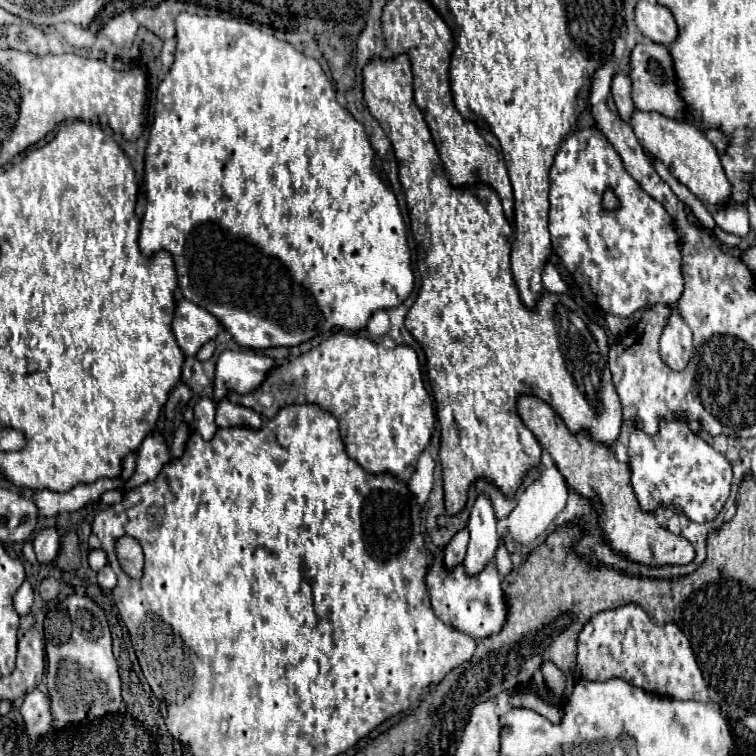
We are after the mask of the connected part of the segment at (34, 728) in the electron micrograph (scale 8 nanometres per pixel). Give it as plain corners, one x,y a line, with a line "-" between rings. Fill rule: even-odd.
36,687
30,691
20,707
20,713
24,717
28,735
36,739
38,735
44,735
52,727
52,711
50,711
50,697
44,689

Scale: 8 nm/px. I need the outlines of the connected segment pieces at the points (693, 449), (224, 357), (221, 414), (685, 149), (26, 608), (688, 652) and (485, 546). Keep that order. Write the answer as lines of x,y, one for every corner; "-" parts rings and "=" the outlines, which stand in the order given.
660,419
660,429
656,435
644,433
640,423
634,421
630,425
628,463
632,473
632,489
640,507
648,513
654,513
662,505
676,507
690,521
706,523
716,519
730,495
730,461
680,419
=
224,351
216,361
214,401
230,393
250,393
264,381
264,373
272,367
272,359
254,351
=
224,399
216,407
216,425
218,427
252,427
252,429
258,429
262,425
262,417
248,407
242,407
238,403
=
634,111
630,123
640,145
646,151
650,151
656,159
660,159
666,167
670,167
670,173
704,203
704,207
710,211
710,215
714,217
716,225
722,231
738,237
748,235
750,225
748,225
746,205
732,201
732,183
728,181
722,169
720,155
698,127
686,121
680,123
668,117
660,117
658,113
642,113
642,111
=
28,581
22,583
22,587
16,591
14,595
14,607
16,607
16,613
20,617
26,617
30,611
32,611
32,605
34,605
34,591
32,591
32,585
=
624,605
592,617
578,637
578,663
574,671
588,681
618,677
660,697
708,701
708,687
682,629
676,623
654,623
640,605
=
484,495
476,499
470,511
468,531
470,531
470,543
468,543
468,555
464,559
464,569
470,577
474,577
492,563
500,543
496,515
490,501

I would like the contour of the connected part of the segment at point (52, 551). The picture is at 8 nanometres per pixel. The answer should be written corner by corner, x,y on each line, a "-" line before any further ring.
46,527
34,537
34,551
40,563
54,561
54,557
58,555
58,547
60,547
60,539
56,527

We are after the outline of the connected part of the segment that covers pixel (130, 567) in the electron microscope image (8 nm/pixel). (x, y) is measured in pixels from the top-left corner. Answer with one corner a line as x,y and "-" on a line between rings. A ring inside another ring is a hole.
122,537
116,543
116,553
118,553
118,559
120,559
124,573
130,575
132,579
140,579
142,567
144,567
144,555
142,555
140,543
132,537

